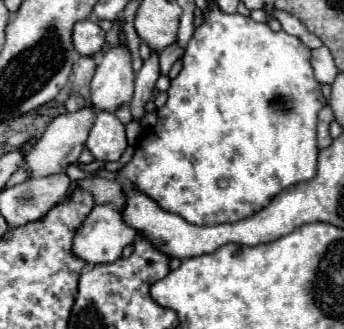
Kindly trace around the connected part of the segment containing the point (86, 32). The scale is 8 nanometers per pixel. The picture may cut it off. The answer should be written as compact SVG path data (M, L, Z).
M84 19L80 23L74 25L74 33L72 33L72 43L74 43L74 49L80 53L80 55L96 55L102 45L104 45L104 31L98 27L96 21L92 19Z

